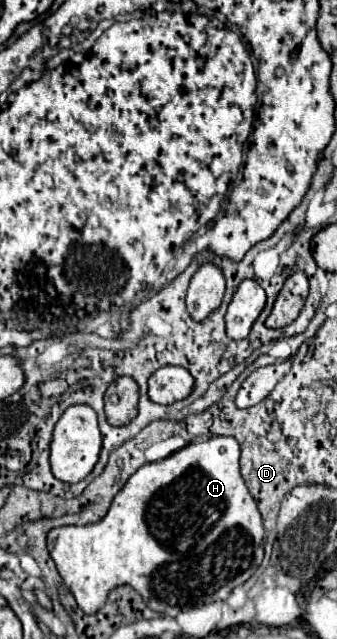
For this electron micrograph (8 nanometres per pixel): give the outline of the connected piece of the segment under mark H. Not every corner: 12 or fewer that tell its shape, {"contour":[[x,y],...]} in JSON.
{"contour":[[233,437],[127,479],[47,549],[87,615],[175,617],[263,559]]}

